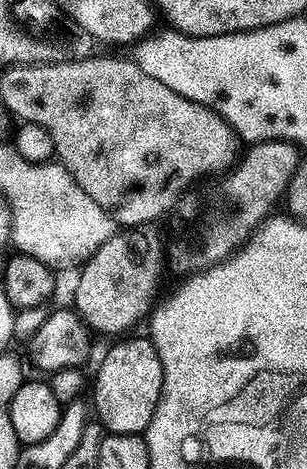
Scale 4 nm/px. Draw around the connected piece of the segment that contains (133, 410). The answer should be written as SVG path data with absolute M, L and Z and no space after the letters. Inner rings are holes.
M142 337L142 339L126 339L123 338L121 341L123 343L118 343L106 356L102 359L102 364L98 367L98 372L95 373L94 379L92 375L92 391L94 387L94 407L92 403L92 411L94 411L98 416L96 416L97 422L101 424L103 428L111 435L142 435L145 432L146 427L152 421L152 413L156 413L156 405L160 401L160 393L162 392L162 366L160 365L160 357L156 353L154 344L150 342L149 338Z

